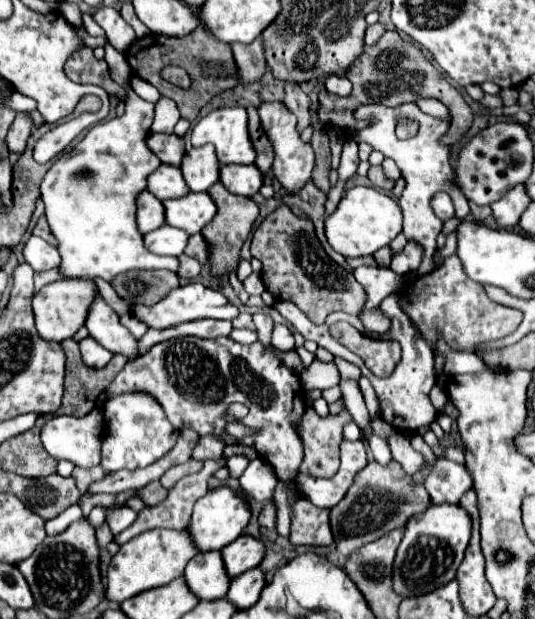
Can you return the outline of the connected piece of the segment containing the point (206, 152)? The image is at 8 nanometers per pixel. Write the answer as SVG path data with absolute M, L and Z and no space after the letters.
M213 145L193 147L183 157L181 169L191 191L207 191L211 185L219 181L221 163L217 161L215 147Z

